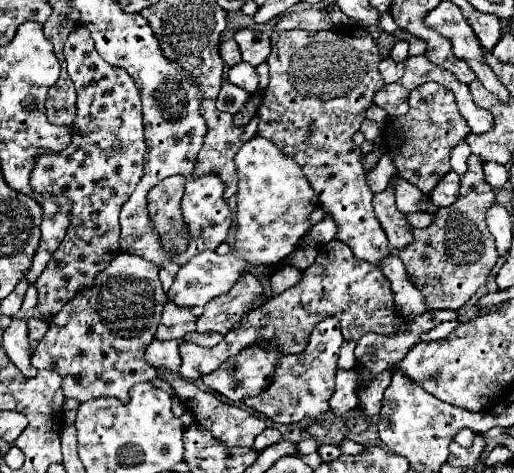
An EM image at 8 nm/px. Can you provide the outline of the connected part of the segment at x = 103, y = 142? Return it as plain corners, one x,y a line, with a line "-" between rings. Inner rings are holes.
77,27
65,41
67,73
77,89
77,119
73,141
61,153
39,155
31,183
43,195
65,195
73,201
71,227
53,253
51,261
37,277
41,311
57,313
79,291
91,287
97,273
119,253
119,213
143,175
143,123
141,97
121,67
113,67
97,53
87,27

